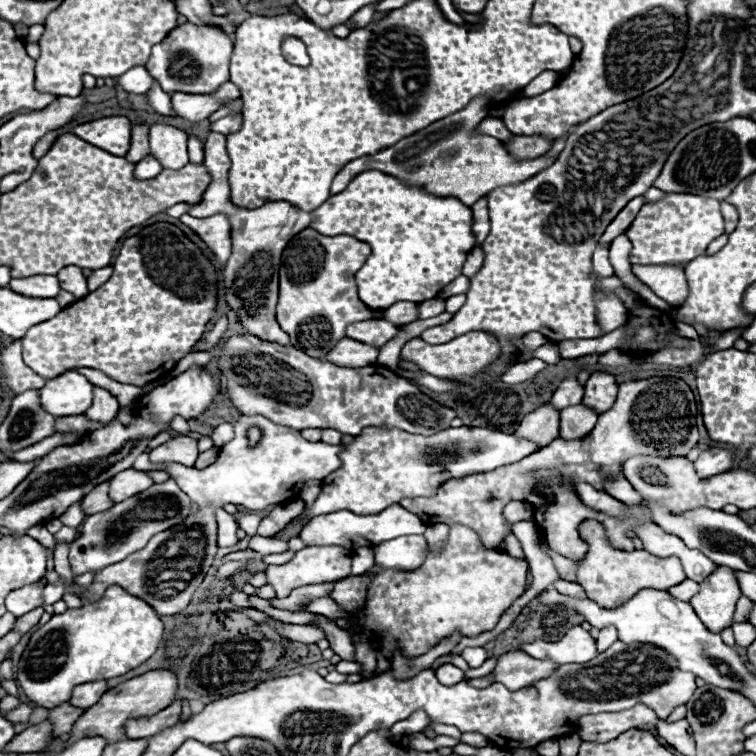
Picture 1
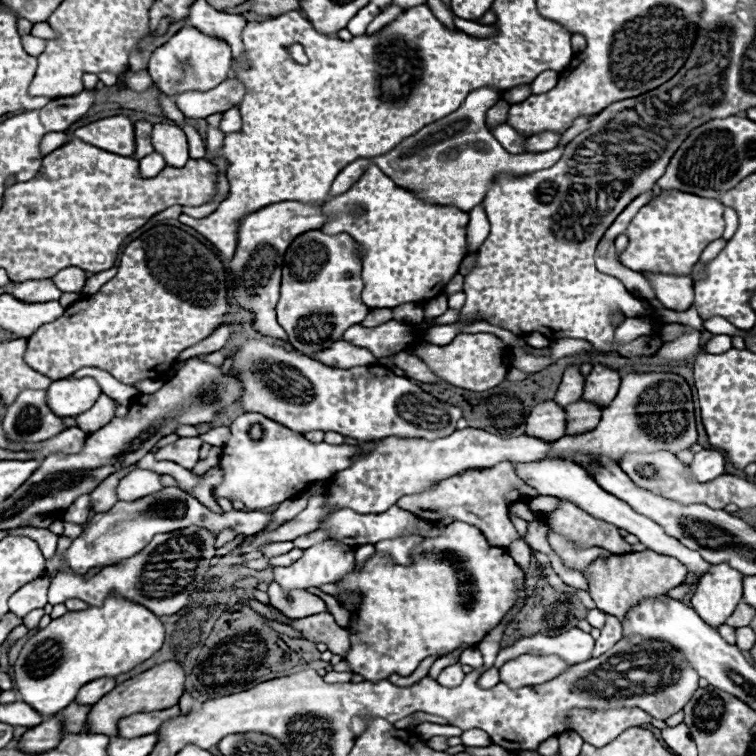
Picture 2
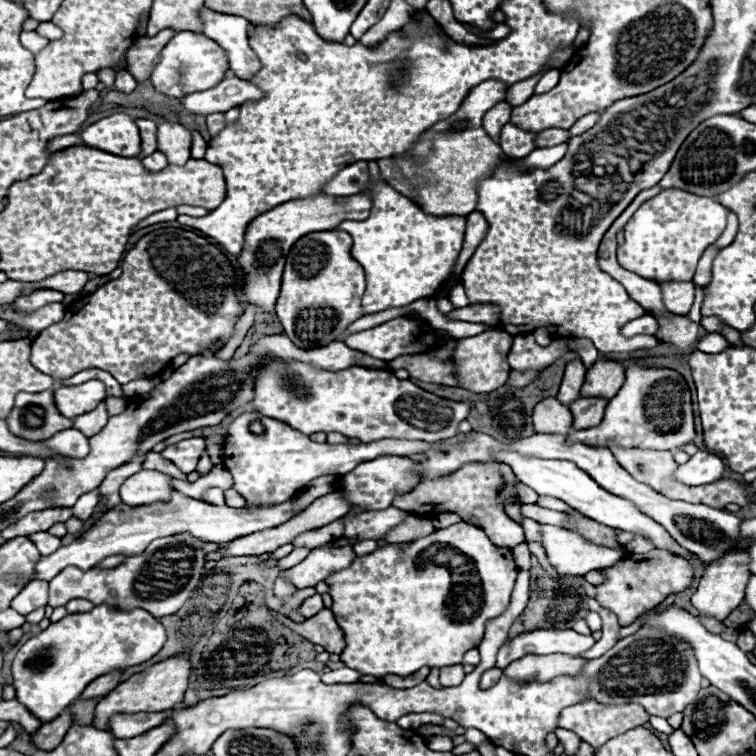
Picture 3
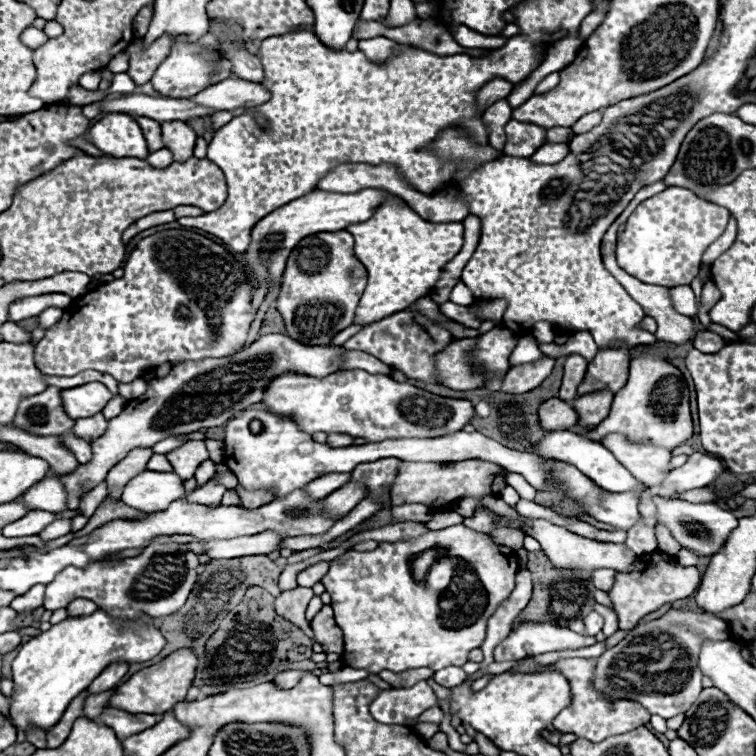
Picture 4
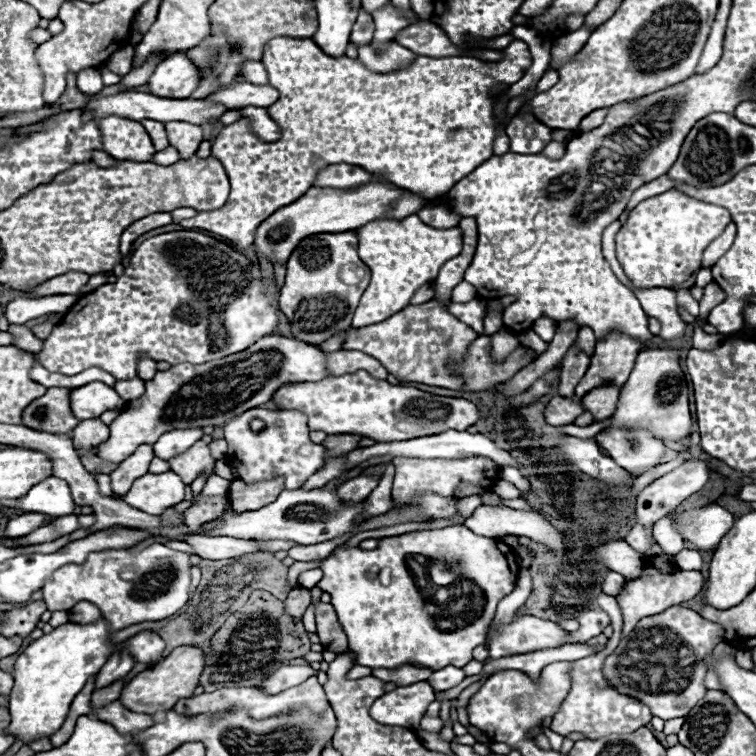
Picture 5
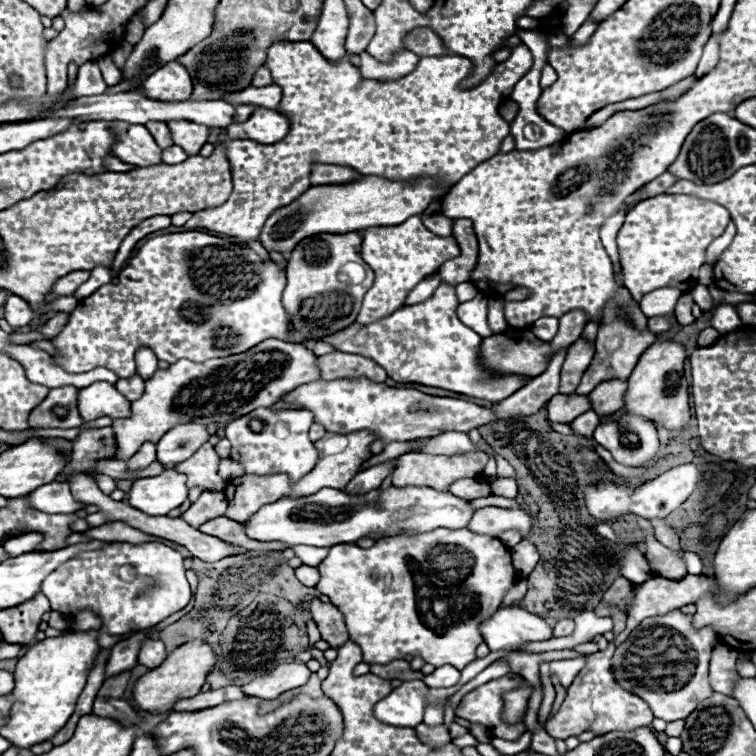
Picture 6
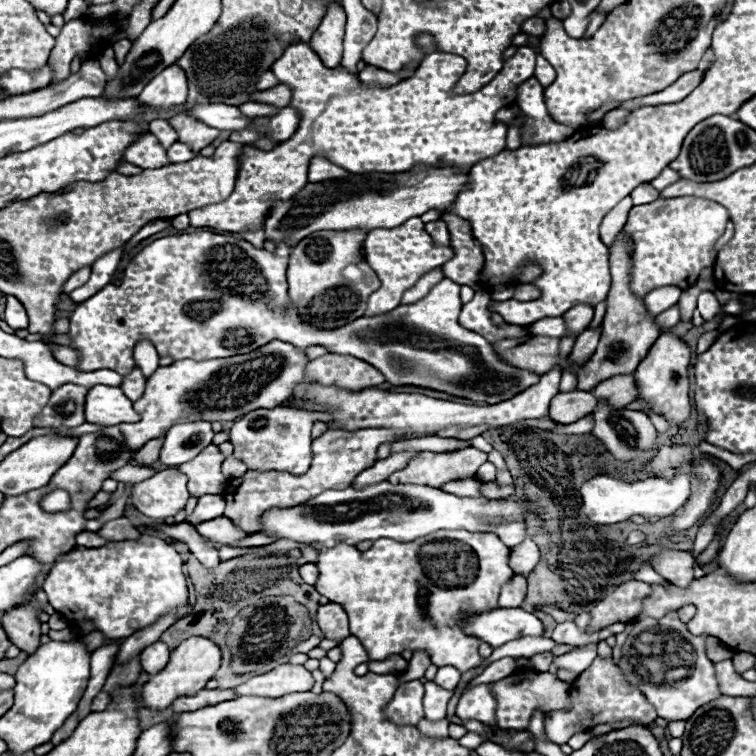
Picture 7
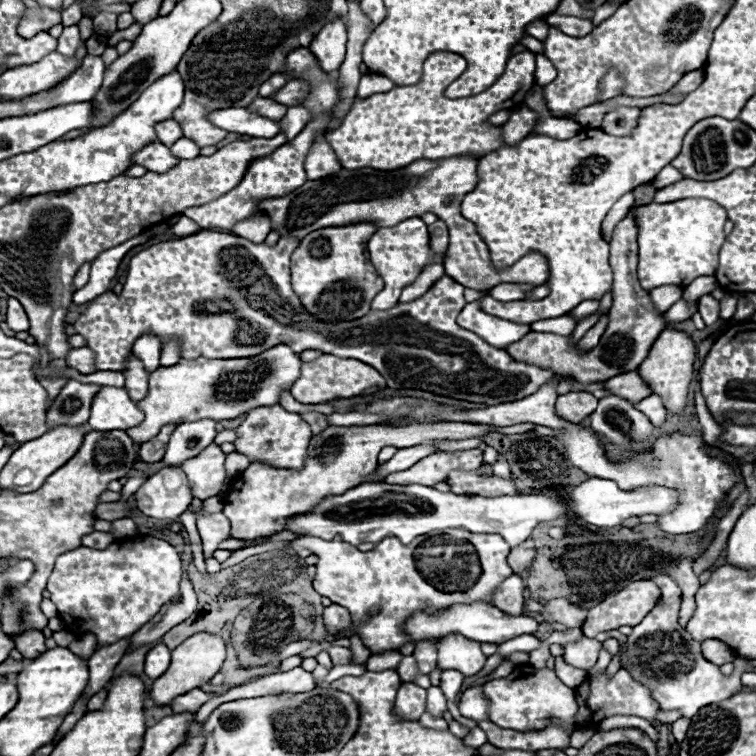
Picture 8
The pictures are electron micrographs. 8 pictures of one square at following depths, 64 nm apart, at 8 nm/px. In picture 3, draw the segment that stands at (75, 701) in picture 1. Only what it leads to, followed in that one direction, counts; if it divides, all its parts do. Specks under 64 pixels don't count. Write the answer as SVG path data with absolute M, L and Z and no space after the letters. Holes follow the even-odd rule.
M112 672L108 676L100 676L98 680L88 684L88 688L80 694L80 698L90 700L90 698L96 698L96 696L106 696L108 692L112 692L120 684L120 674L122 672Z

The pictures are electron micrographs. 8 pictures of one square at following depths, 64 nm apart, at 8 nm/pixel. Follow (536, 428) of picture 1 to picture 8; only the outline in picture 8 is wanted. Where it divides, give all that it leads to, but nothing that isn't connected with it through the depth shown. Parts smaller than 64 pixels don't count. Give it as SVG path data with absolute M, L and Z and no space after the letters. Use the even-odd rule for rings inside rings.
M568 392L558 396L554 410L562 420L582 422L586 416L594 412L596 404L598 404L598 398L594 398L590 392Z

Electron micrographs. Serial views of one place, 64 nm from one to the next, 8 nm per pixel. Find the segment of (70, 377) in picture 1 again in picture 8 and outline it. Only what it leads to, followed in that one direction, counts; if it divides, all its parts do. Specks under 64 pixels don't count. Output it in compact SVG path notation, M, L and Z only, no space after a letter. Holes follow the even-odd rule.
M106 386L100 388L96 394L98 396L94 396L88 420L92 430L112 430L112 428L126 430L144 420L142 412L130 400L124 388Z

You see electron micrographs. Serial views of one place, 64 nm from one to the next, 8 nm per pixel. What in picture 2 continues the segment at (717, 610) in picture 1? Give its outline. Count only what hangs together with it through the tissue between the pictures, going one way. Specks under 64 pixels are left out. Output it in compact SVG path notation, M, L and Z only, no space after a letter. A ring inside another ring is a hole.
M716 564L706 572L690 600L698 616L712 628L726 624L742 600L742 574L728 564Z

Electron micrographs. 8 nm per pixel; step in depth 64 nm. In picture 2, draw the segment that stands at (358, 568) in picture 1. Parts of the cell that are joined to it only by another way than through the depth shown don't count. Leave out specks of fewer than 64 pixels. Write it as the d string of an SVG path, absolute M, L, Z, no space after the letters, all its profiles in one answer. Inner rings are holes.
M374 544L358 546L358 548L354 550L354 554L356 554L356 568L362 568L362 566L372 558L374 552L376 552L376 550L374 550Z

